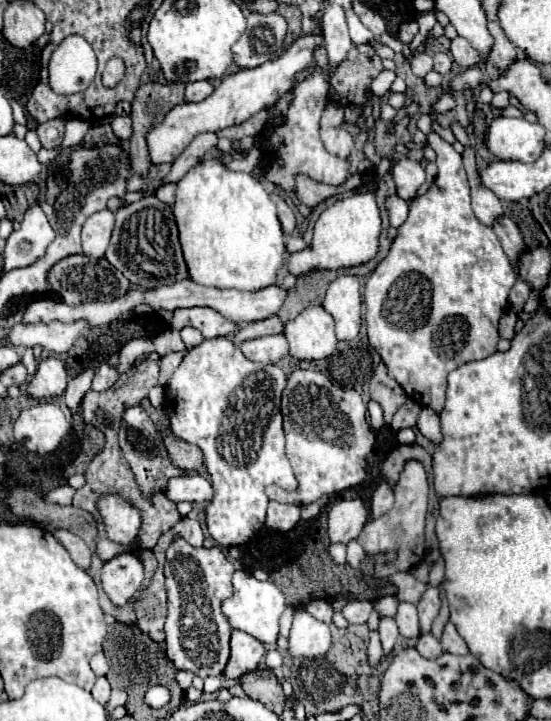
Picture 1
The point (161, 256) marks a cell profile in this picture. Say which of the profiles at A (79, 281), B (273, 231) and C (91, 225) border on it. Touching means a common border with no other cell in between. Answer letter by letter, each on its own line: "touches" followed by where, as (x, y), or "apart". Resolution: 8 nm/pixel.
A: touches (118, 270)
B: touches (176, 226)
C: touches (110, 234)

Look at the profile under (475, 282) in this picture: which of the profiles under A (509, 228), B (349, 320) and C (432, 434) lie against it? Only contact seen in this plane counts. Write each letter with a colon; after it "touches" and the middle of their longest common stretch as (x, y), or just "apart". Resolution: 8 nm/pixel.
A: touches (501, 245)
B: touches (362, 303)
C: touches (431, 408)

